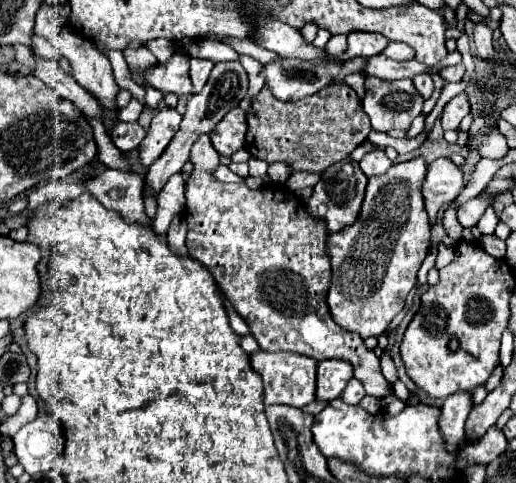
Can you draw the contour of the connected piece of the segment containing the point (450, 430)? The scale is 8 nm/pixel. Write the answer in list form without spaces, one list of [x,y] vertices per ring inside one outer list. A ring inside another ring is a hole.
[[[457,392],[449,396],[441,406],[439,430],[443,430],[443,442],[447,442],[447,450],[459,450],[465,444],[465,416],[471,410],[471,394]]]

